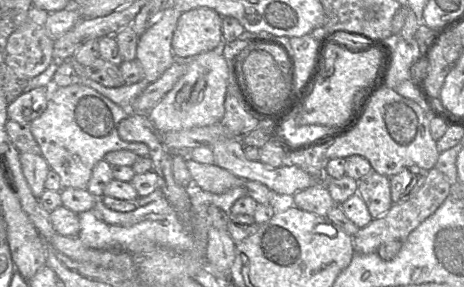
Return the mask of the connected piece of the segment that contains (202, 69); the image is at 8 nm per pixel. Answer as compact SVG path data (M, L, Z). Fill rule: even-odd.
M212 50L208 52L204 52L201 54L198 54L192 58L189 59L178 59L178 60L186 60L186 71L182 75L182 77L176 82L176 84L173 86L173 88L167 92L161 100L149 111L148 117L155 127L155 129L159 133L165 133L168 131L180 131L180 130L186 130L191 128L197 128L197 127L205 127L205 126L211 126L218 123L221 123L224 114L225 114L225 108L224 108L224 101L227 93L227 86L228 86L228 65L223 57L223 55L220 53L220 50Z

